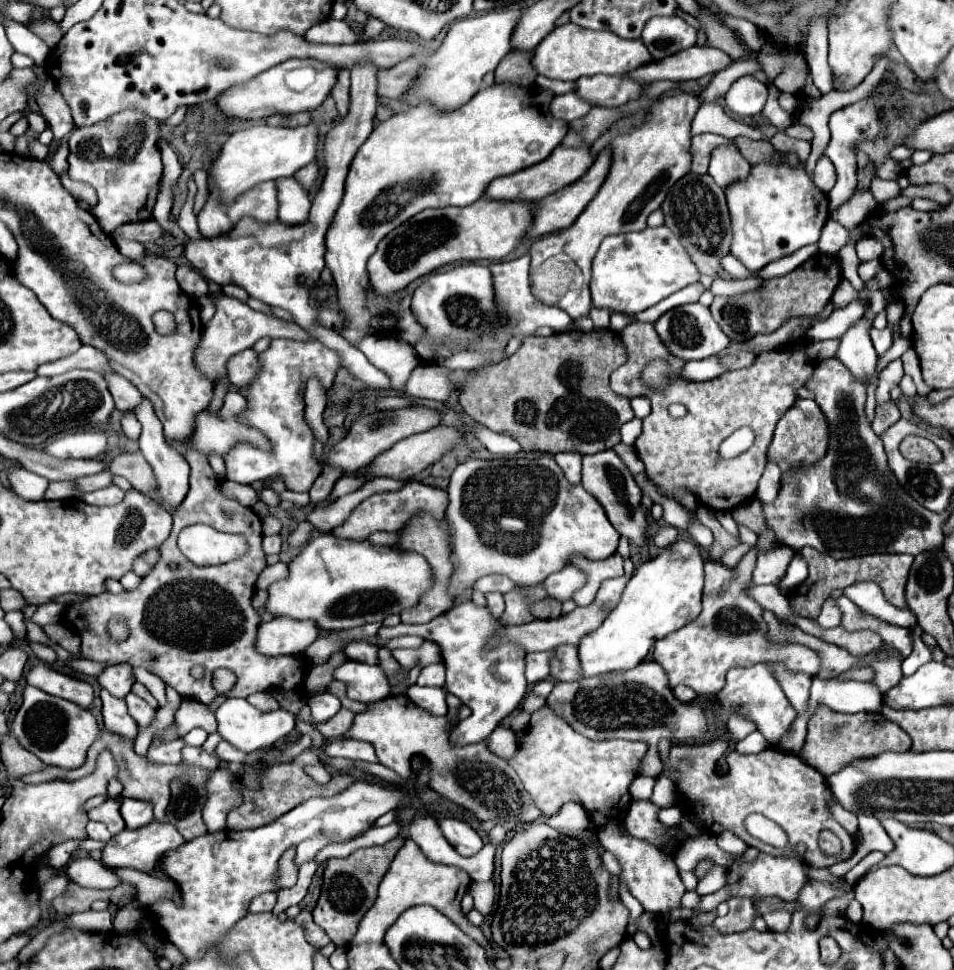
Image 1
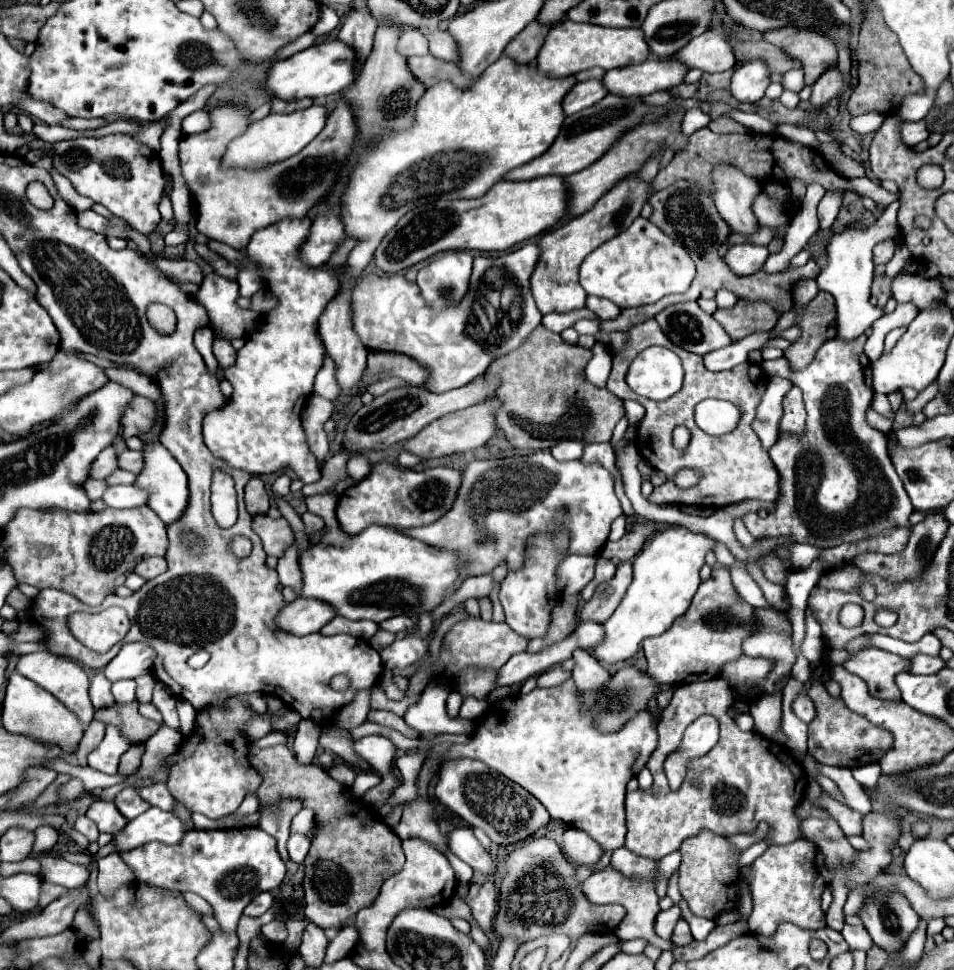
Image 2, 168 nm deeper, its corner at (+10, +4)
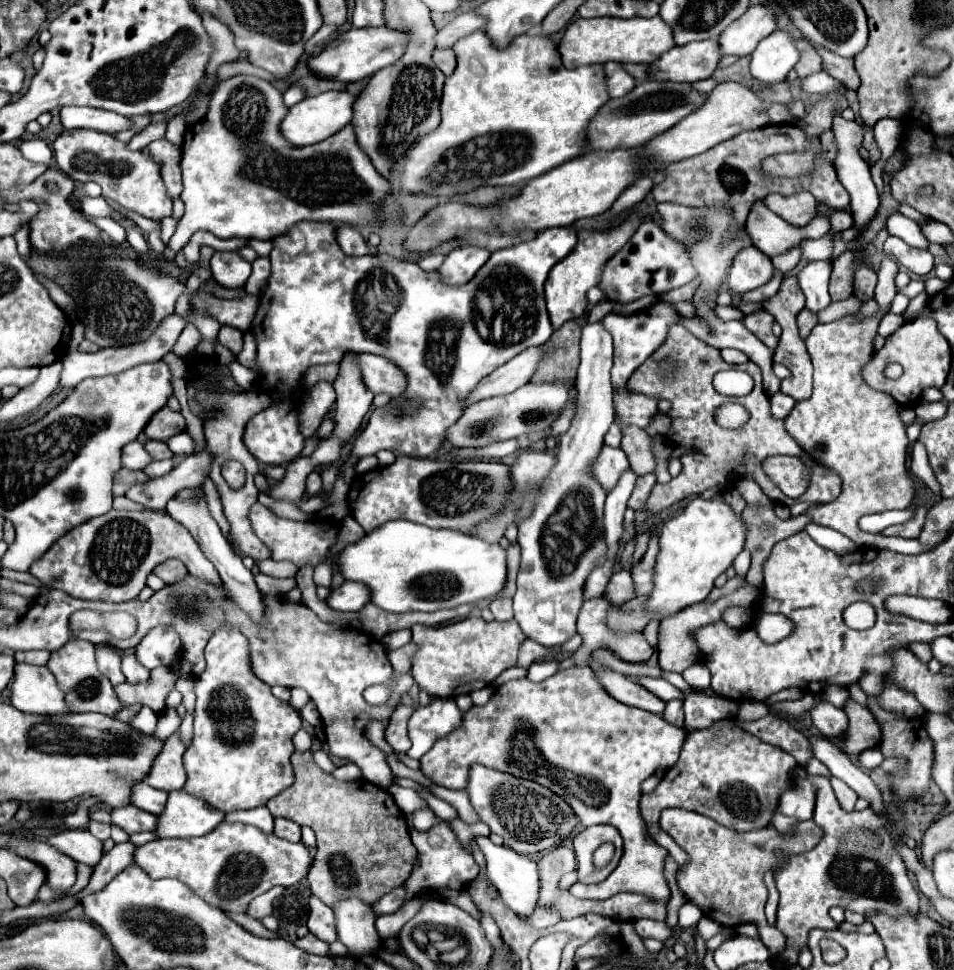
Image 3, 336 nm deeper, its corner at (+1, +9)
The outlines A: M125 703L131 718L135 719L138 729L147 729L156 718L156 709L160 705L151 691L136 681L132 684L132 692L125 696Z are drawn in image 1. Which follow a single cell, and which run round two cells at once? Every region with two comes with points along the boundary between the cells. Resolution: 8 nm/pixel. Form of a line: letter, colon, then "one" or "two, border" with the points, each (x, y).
A: two, border (132, 692), (142, 697), (155, 709)

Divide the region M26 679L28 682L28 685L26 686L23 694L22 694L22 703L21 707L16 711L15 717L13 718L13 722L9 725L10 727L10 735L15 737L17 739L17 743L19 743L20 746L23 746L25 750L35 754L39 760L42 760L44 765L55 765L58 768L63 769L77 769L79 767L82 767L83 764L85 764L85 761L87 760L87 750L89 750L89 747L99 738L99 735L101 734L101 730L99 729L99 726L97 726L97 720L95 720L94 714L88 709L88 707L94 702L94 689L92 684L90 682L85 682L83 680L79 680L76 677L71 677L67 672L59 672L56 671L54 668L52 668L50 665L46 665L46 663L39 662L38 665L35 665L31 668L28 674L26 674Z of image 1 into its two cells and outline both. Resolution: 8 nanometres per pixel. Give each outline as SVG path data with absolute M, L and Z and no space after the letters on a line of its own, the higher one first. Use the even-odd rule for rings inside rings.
M39 662L26 674L28 685L39 688L47 694L74 702L88 708L94 701L94 689L90 682L71 677L67 672L59 672L46 663Z
M31 685L26 686L22 696L23 704L16 711L13 722L9 725L10 735L15 737L17 743L23 746L25 750L35 754L39 760L42 760L44 765L55 765L63 769L82 767L87 760L87 750L99 738L102 732L99 726L97 726L94 714L88 708L82 708L82 706L74 704L74 702L47 694L47 692L43 692L43 690L34 688Z

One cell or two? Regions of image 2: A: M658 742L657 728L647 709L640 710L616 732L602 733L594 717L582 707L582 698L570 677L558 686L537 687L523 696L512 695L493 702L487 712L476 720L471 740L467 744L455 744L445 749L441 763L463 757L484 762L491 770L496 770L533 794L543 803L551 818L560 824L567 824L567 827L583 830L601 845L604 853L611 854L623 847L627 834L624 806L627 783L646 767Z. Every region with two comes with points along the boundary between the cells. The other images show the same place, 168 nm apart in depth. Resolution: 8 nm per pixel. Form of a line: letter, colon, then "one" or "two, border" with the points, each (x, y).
A: one

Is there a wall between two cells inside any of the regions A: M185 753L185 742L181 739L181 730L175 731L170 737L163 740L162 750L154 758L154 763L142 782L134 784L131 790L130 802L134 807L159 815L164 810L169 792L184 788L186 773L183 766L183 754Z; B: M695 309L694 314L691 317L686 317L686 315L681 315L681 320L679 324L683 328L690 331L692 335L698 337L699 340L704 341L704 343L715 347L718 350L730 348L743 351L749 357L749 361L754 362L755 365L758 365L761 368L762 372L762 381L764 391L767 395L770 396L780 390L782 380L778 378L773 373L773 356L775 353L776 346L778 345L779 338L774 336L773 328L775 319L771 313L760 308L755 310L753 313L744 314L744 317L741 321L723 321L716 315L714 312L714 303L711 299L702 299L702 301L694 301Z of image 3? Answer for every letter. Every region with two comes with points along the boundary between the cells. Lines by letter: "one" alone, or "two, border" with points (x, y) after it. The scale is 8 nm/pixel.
A: two, border (142, 782), (155, 788), (168, 792)
B: two, border (741, 320), (763, 344), (769, 345), (774, 350)

